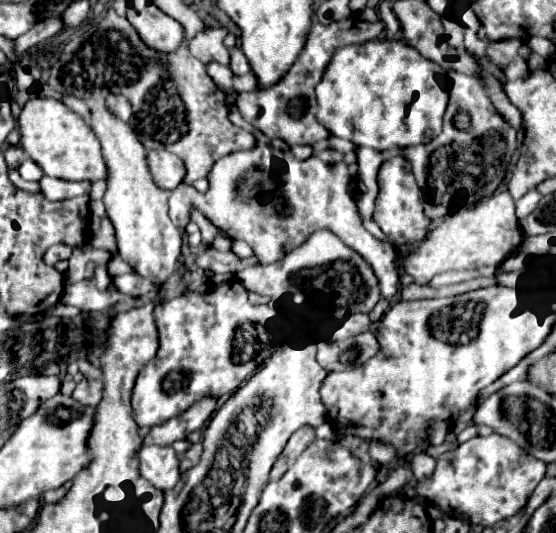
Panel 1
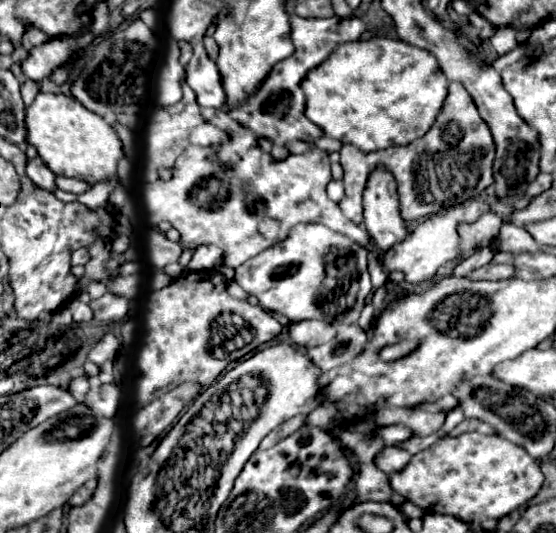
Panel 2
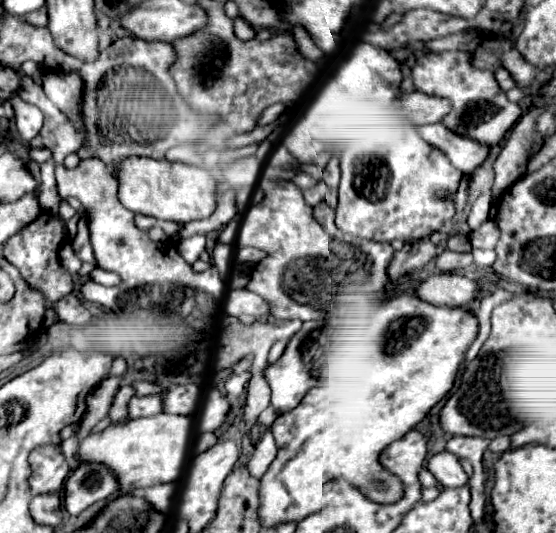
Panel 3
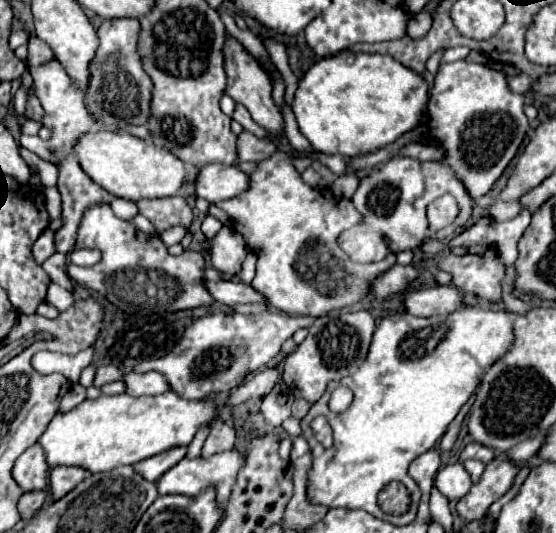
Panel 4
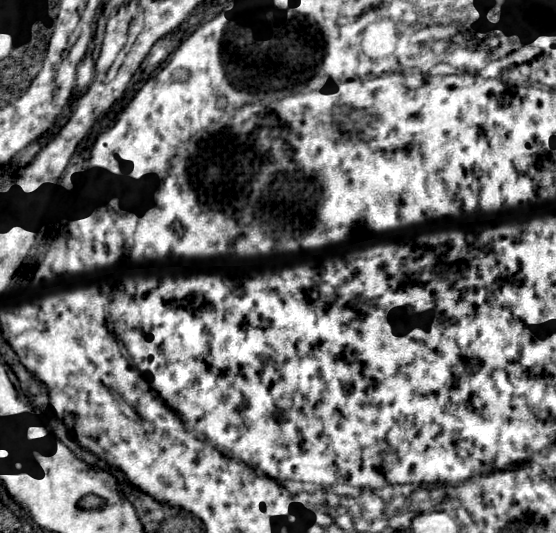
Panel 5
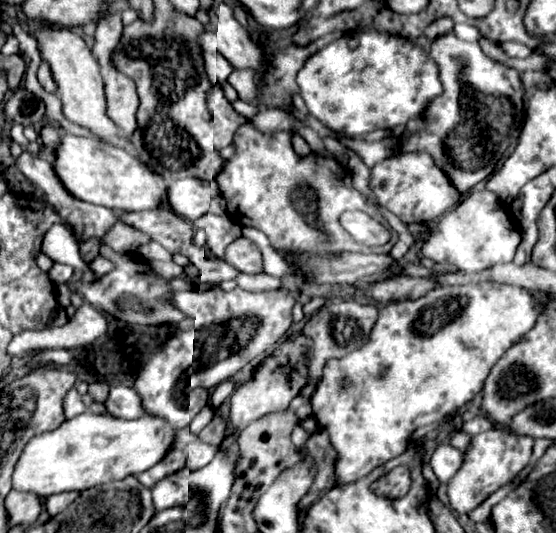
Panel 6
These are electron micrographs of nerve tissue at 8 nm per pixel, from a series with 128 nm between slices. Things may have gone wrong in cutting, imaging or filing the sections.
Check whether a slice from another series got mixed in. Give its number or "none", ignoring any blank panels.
5

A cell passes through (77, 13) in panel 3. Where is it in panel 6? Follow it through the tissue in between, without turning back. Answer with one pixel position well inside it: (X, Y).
(82, 92)

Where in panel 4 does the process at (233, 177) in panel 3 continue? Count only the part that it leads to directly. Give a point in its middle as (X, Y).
(250, 150)

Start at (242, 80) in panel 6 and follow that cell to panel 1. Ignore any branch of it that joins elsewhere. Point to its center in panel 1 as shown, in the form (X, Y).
(239, 65)

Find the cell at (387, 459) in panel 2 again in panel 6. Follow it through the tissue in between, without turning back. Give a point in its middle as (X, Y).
(446, 461)

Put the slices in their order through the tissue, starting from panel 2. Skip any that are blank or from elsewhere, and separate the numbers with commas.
2, 1, 6, 4, 3

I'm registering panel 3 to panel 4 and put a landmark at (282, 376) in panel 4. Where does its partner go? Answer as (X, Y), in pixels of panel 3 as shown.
(264, 381)

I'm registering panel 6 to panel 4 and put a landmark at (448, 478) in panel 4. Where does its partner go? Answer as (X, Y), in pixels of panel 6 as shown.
(450, 461)

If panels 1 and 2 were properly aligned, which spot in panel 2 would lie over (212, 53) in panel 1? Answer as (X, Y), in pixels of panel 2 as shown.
(181, 48)

